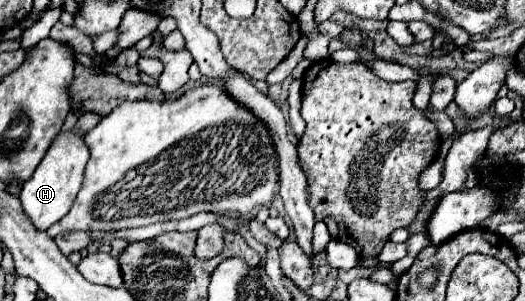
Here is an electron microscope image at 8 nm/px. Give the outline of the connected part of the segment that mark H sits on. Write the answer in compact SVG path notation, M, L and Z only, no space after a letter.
M63 132L53 140L49 152L37 166L35 174L23 184L23 190L19 194L21 206L25 214L29 214L29 220L33 222L33 226L37 226L37 230L47 230L69 212L73 198L81 188L87 160L89 160L89 148L83 142L83 134Z

